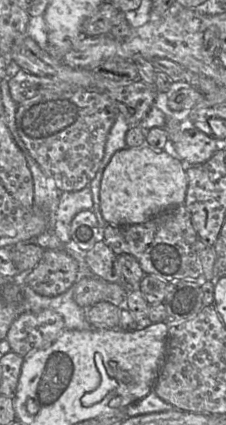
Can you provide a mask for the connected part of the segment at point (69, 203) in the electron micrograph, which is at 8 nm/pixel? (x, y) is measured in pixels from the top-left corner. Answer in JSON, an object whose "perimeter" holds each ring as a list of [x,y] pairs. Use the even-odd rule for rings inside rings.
{"perimeter":[[[86,186],[79,191],[63,191],[60,193],[54,232],[65,245],[72,241],[71,223],[73,218],[83,210],[93,211],[93,198],[90,186]]]}

